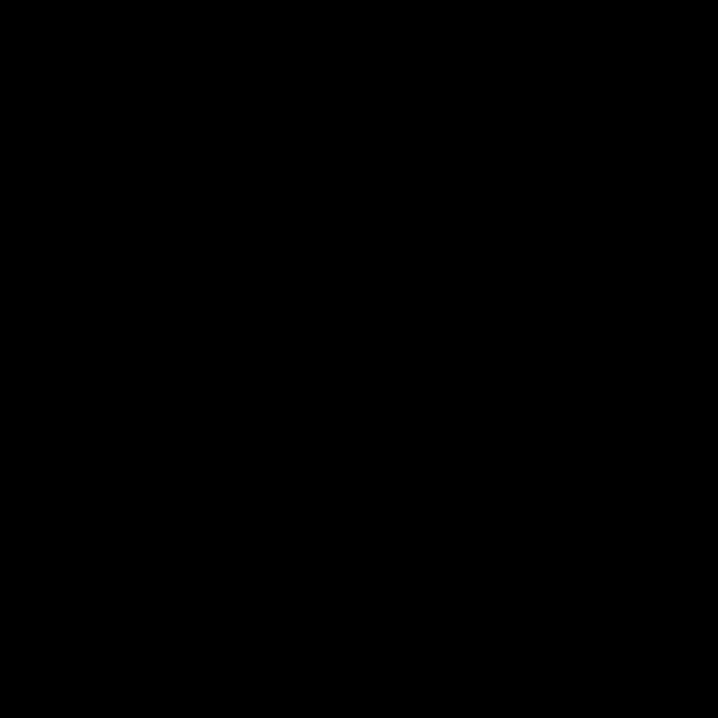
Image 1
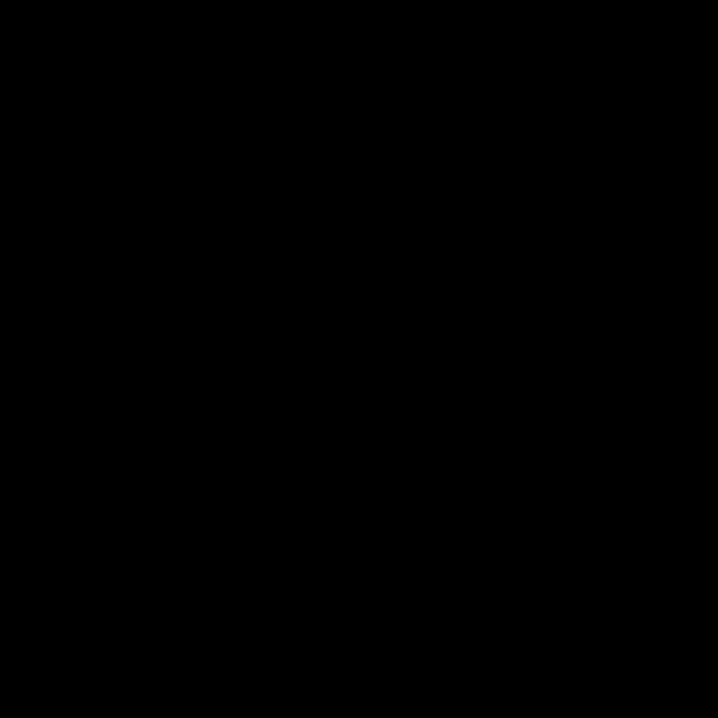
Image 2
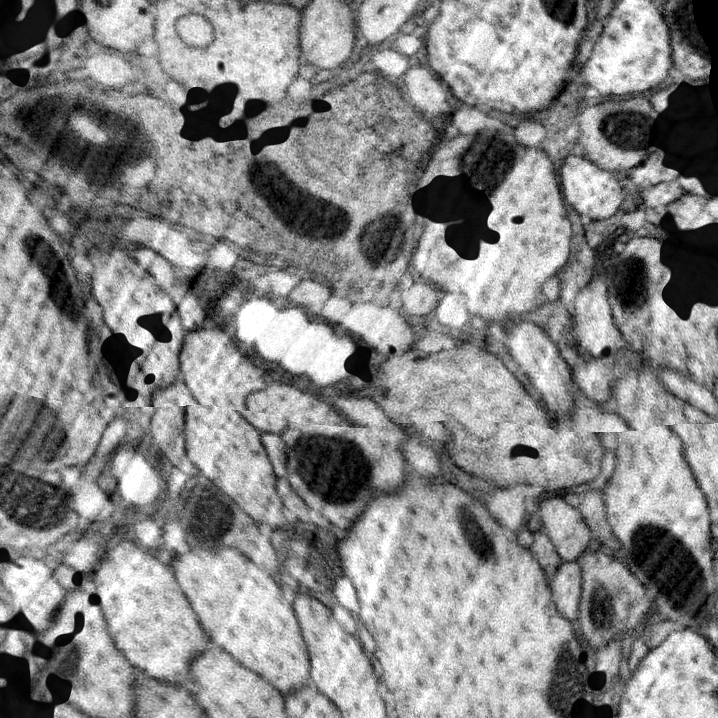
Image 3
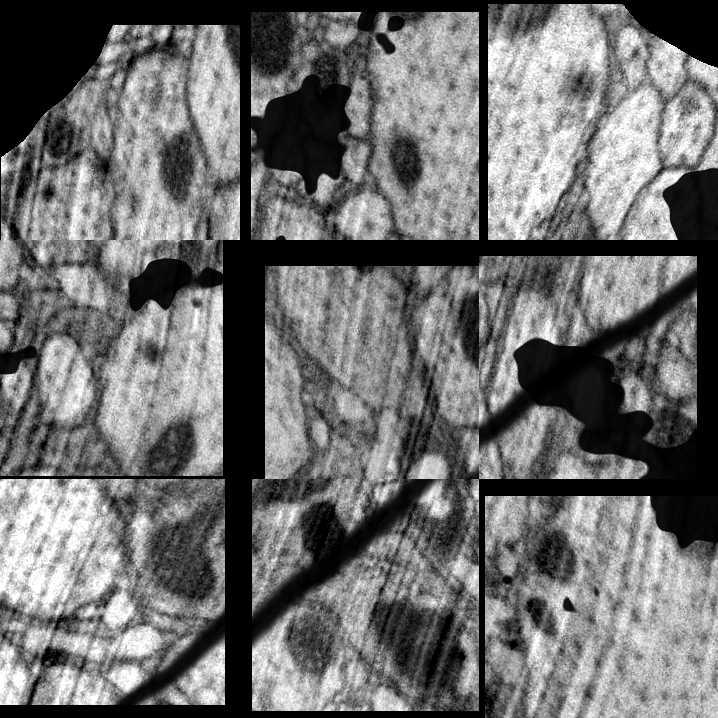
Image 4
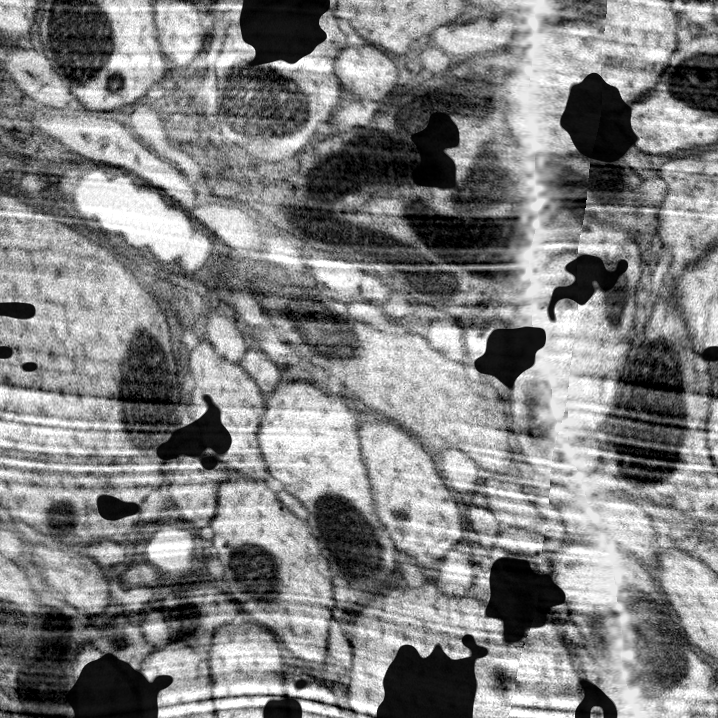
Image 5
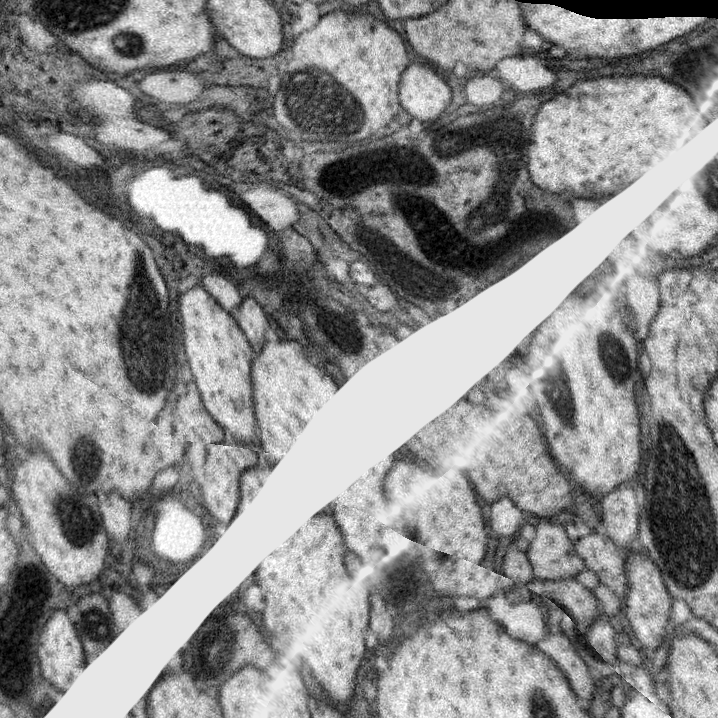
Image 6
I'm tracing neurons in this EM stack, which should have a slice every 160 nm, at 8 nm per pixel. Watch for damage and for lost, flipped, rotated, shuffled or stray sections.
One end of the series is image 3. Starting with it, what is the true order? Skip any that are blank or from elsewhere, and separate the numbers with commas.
3, 4, 6, 5

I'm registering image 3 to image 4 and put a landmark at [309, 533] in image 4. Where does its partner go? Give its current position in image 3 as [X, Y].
[349, 202]

